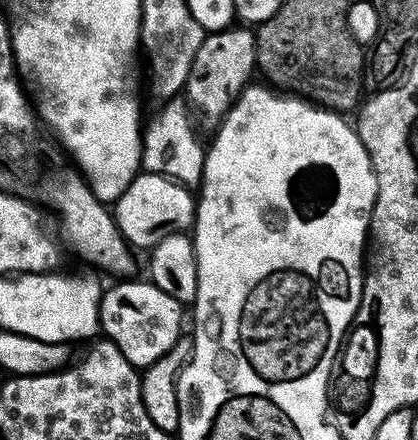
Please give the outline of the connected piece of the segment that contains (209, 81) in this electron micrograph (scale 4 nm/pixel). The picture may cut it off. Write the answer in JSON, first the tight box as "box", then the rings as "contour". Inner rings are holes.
{"box":[185,25,258,119],"contour":[[[234,25],[225,31],[209,32],[203,38],[200,49],[196,49],[192,69],[186,78],[185,102],[191,108],[194,106],[206,119],[225,119],[227,111],[234,105],[234,100],[251,82],[250,74],[255,74],[257,62],[258,44],[253,30],[242,25]]]}

